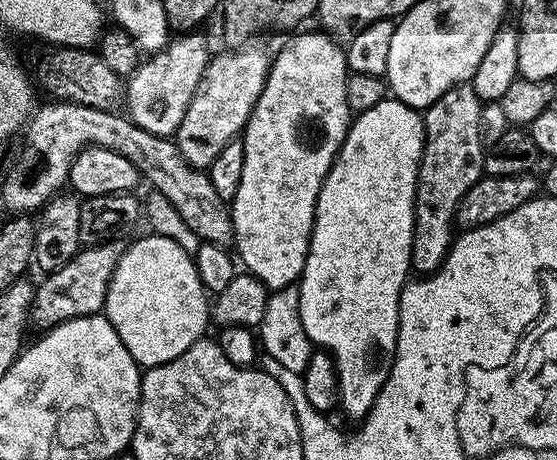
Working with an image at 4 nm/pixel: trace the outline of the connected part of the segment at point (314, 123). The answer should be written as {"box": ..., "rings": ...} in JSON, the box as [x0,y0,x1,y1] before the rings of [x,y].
{"box":[230,31,352,291],"rings":[[[325,31],[317,32],[302,33],[299,37],[292,38],[279,51],[278,57],[276,53],[270,66],[270,74],[266,76],[266,85],[262,89],[260,99],[254,104],[250,122],[248,122],[244,130],[244,140],[246,142],[246,150],[244,151],[244,175],[240,175],[240,191],[236,191],[230,210],[230,214],[234,220],[233,248],[236,250],[237,260],[241,264],[242,261],[246,264],[243,265],[245,272],[251,273],[256,279],[260,279],[260,283],[271,291],[293,286],[301,278],[306,256],[310,254],[310,233],[314,230],[314,216],[316,215],[316,207],[318,206],[318,196],[322,190],[324,179],[329,175],[331,167],[336,164],[338,154],[342,152],[342,145],[346,141],[346,136],[352,124],[352,114],[348,107],[348,99],[346,98],[348,70],[346,67],[345,48],[335,38],[331,37],[329,33]]]}

